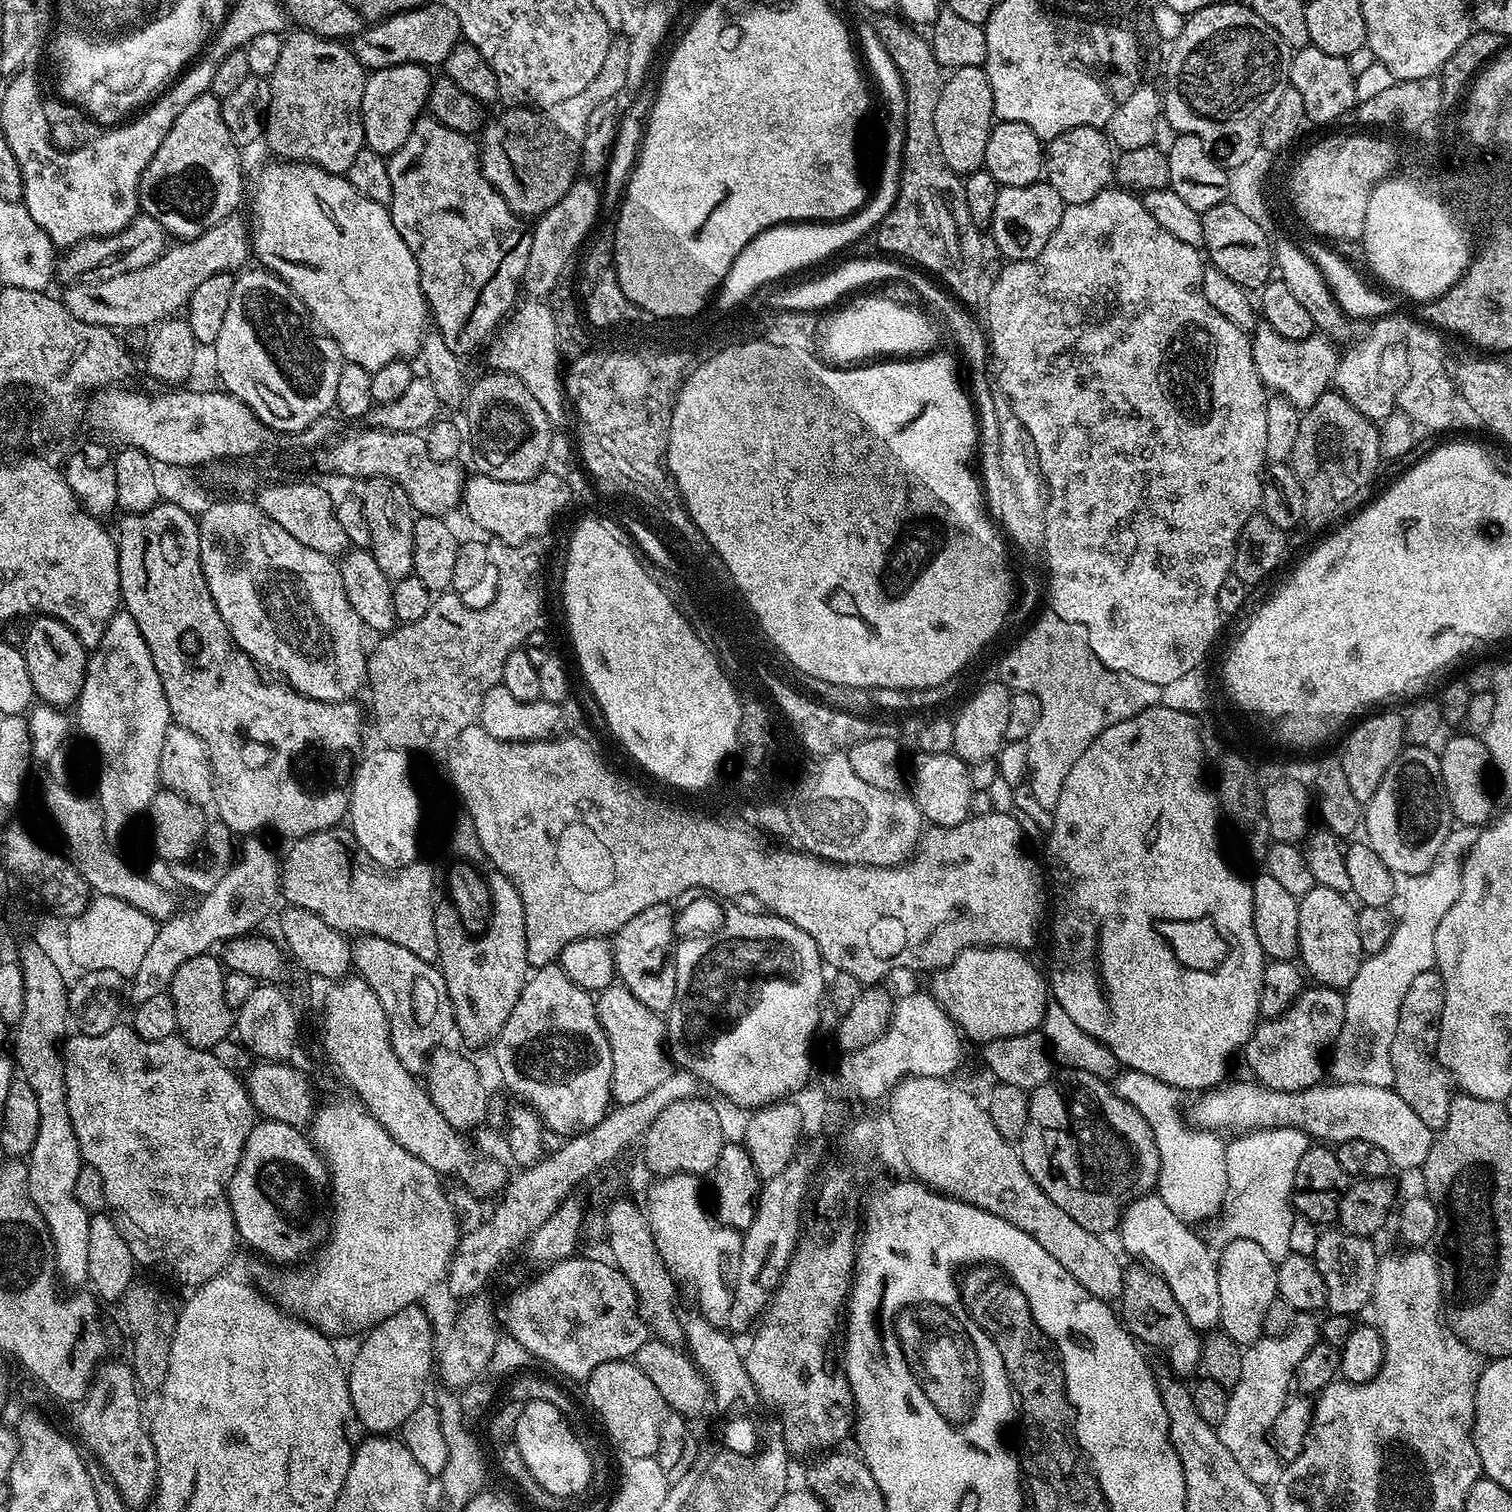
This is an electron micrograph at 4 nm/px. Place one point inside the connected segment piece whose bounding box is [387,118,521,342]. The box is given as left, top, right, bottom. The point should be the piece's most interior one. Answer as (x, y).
(457, 224)

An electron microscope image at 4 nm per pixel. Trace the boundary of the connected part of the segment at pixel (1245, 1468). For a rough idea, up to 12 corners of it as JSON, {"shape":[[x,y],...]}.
{"shape":[[1312,1314],[1243,1349],[1218,1431],[1255,1484],[1282,1462],[1268,1445],[1299,1363]]}

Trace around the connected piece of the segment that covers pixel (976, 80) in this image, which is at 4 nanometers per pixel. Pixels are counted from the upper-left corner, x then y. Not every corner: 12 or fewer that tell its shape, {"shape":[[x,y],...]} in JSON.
{"shape":[[983,67],[945,79],[934,113],[952,172],[983,169],[995,116]]}

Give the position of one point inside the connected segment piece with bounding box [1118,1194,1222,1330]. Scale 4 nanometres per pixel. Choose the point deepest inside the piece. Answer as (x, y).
(1151, 1232)

